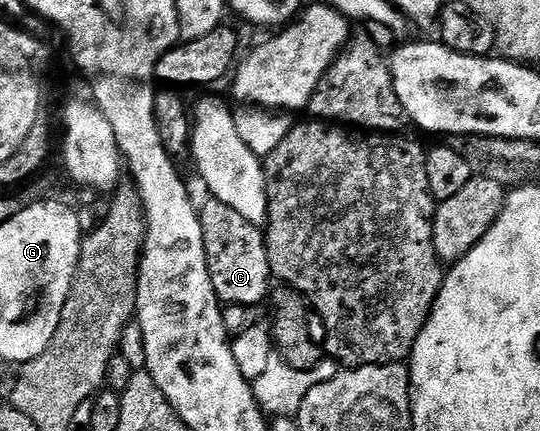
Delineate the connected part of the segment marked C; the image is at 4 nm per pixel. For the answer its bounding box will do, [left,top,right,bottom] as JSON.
[199,199,271,306]

